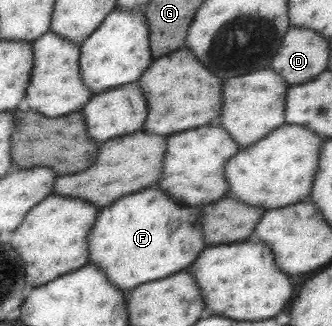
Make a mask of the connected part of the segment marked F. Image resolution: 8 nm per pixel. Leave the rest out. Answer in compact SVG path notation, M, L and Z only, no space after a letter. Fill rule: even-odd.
M145 188L141 192L133 192L129 196L123 196L97 214L95 226L91 228L89 238L87 238L91 263L99 266L107 274L113 286L117 286L119 290L127 293L140 284L167 278L172 274L185 271L185 266L189 268L197 260L201 250L205 248L205 240L199 230L199 224L201 224L199 212L201 212L199 206L183 206L183 204L171 200L169 196L165 196L163 190ZM173 220L181 220L181 226L177 230L169 228L169 224Z

